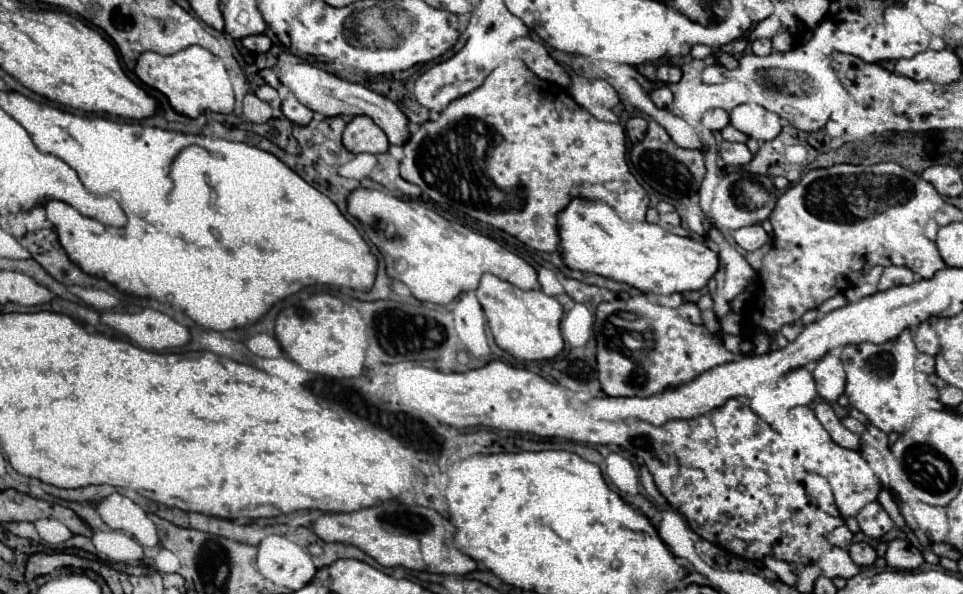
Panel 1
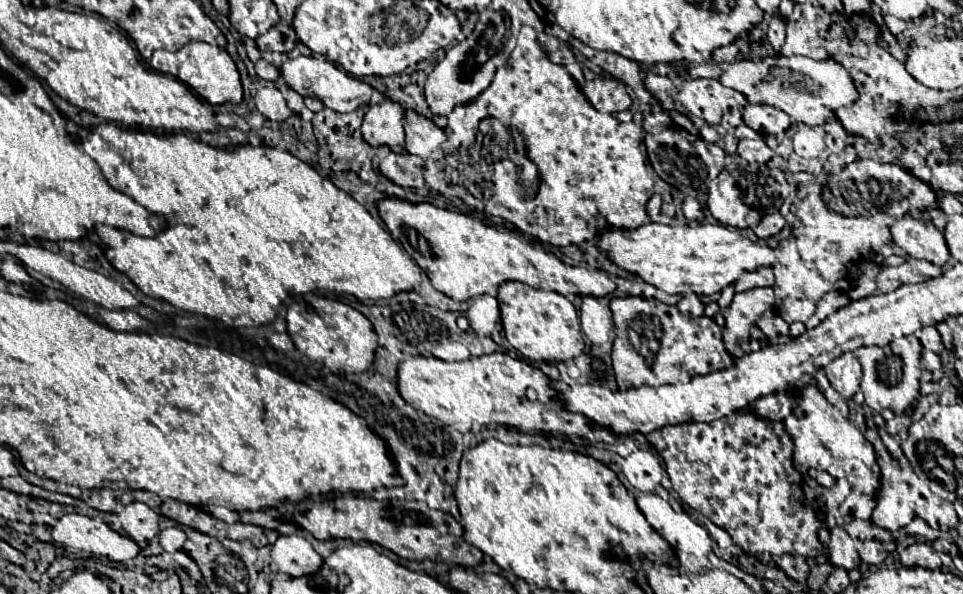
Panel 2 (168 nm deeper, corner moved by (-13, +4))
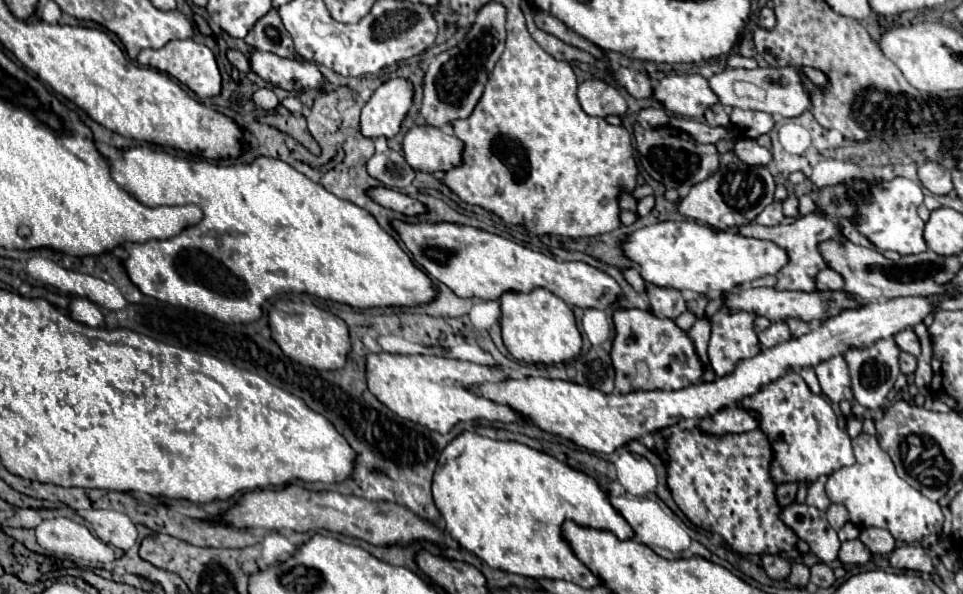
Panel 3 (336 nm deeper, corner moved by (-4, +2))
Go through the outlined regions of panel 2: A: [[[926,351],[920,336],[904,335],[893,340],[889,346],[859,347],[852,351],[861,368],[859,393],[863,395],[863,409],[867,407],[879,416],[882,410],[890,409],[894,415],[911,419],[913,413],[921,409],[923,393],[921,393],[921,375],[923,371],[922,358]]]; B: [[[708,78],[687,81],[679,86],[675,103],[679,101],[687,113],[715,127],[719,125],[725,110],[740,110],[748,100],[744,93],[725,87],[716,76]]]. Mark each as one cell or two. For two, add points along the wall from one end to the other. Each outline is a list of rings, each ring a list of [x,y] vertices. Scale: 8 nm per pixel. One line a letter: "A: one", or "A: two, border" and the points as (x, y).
A: one
B: one

